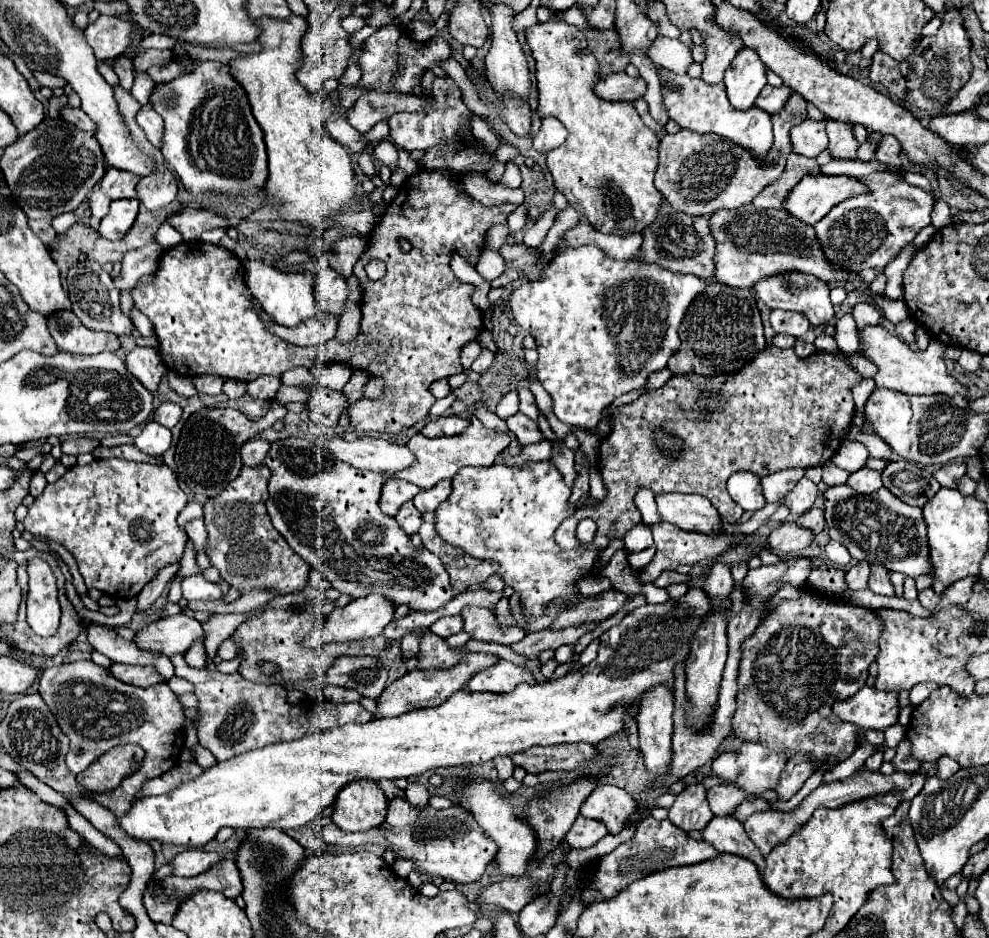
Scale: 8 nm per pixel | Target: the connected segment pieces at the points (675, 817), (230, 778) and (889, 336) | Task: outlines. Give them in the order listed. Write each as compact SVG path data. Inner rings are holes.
M689 785L683 789L683 793L677 795L673 807L669 809L669 821L683 829L705 829L707 823L713 819L713 811L707 805L705 799L705 787L703 785Z
M691 587L679 601L677 599L669 599L667 603L663 605L643 605L639 609L635 609L633 613L629 613L617 627L605 631L599 639L601 639L601 645L599 645L599 655L597 659L583 667L581 671L571 671L569 675L561 677L561 679L555 679L555 681L547 681L547 683L537 683L537 685L517 685L515 691L511 693L471 693L471 691L457 691L453 693L443 705L439 707L427 707L427 709L415 709L411 713L405 713L405 715L399 715L399 717L391 717L391 719L373 719L365 725L343 725L343 727L333 727L325 733L317 733L317 735L309 735L309 737L301 737L297 741L291 741L291 743L275 743L275 745L267 745L263 749L255 749L255 751L249 751L249 753L243 753L243 755L237 755L229 761L223 761L223 763L217 763L213 765L211 769L207 769L201 777L193 779L193 781L187 781L183 783L181 787L173 789L171 793L167 795L157 795L157 797L143 797L139 801L135 801L135 805L131 807L131 811L127 815L123 815L119 821L119 825L131 833L133 837L141 839L141 841L161 841L165 845L181 845L181 847L203 847L205 843L209 843L217 831L221 827L233 827L233 829L249 829L249 827L277 827L277 829L295 829L295 827L305 827L323 807L327 805L333 805L335 799L337 799L337 793L349 785L351 781L361 781L361 779L367 779L367 781L379 781L379 779L409 779L409 777L415 777L415 775L421 775L429 769L437 769L437 767L455 767L455 765L479 765L479 763L485 763L497 755L511 755L511 753L519 753L519 751L525 751L533 745L561 745L561 743L579 743L579 741L585 741L585 743L599 743L619 731L623 731L623 717L639 705L641 701L641 695L649 689L649 685L667 685L673 689L673 667L677 661L685 661L687 653L689 653L689 639L691 635L695 633L695 629L699 629L699 623L701 619L705 617L705 611L709 611L709 597L697 589L697 587Z
M867 325L863 329L857 329L859 333L859 347L863 349L863 357L867 357L871 363L877 365L875 383L877 387L911 393L911 395L933 395L933 393L961 393L969 399L967 389L963 389L947 371L945 371L945 345L931 341L925 351L915 351L907 343L903 343L897 335L887 331L883 325Z

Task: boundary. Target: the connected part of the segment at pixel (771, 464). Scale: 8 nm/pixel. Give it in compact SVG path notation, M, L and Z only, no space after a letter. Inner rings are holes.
M769 345L769 347L765 347L763 351L759 351L745 367L741 367L739 371L735 371L735 373L731 373L731 375L711 375L711 377L697 375L697 373L673 375L661 389L643 393L643 395L641 395L637 401L633 401L633 403L627 403L627 405L621 405L621 407L615 407L615 409L609 409L611 419L613 419L613 421L611 421L613 429L611 429L611 433L601 441L601 447L599 447L599 471L603 473L603 483L605 483L605 487L607 487L607 497L605 497L605 501L599 501L597 507L585 505L585 507L581 507L581 509L577 509L571 517L567 517L567 519L557 527L557 535L555 535L555 537L557 537L557 545L559 545L561 549L575 549L575 547L579 547L579 541L577 541L577 537L575 537L575 527L577 527L579 519L585 519L585 517L591 517L591 519L597 523L595 539L585 545L587 549L599 549L599 551L603 551L603 549L607 547L609 539L613 539L613 537L621 537L621 539L623 539L623 535L625 535L631 527L635 527L635 525L641 523L641 513L635 509L635 503L633 503L633 495L635 495L641 487L649 487L653 493L669 493L669 491L699 493L699 495L707 497L707 499L713 503L713 507L719 511L719 517L721 517L723 521L737 523L737 521L743 517L743 509L729 497L727 487L725 487L727 479L729 479L735 471L751 471L751 473L755 473L755 475L759 475L759 477L765 477L765 475L769 475L769 473L775 473L775 471L781 471L781 469L787 469L787 467L803 467L803 469L807 469L807 467L819 467L819 465L829 463L831 457L835 455L837 447L841 445L843 435L845 435L845 431L847 431L847 427L851 425L851 419L853 419L855 403L853 403L853 397L851 397L851 389L863 379L859 373L855 373L855 371L843 361L843 357L845 357L845 355L831 355L831 353L817 351L817 353L809 355L807 359L799 359L793 349L779 349L779 347L775 347L775 345ZM659 427L667 429L669 433L681 437L681 439L685 441L685 453L683 453L683 457L681 457L679 461L669 461L669 459L665 459L665 457L661 455L659 449L655 449L651 433L653 433L653 429L659 429Z

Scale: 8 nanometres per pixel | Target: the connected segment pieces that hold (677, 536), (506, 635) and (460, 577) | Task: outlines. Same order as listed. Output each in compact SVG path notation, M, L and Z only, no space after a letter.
M655 523L655 525L651 525L651 531L653 531L653 537L655 537L657 555L641 571L641 579L647 581L647 583L653 583L663 571L675 569L677 565L693 565L693 563L699 563L699 561L705 561L705 559L713 559L713 557L721 555L723 551L727 551L729 547L739 543L739 539L735 535L729 535L729 533L723 533L723 531L721 533L711 533L711 535L689 533L689 531L677 529L675 525L669 525L669 523Z
M463 607L461 617L465 621L465 631L473 639L483 639L483 641L493 641L501 645L513 645L525 637L525 631L517 627L509 629L499 629L495 625L495 617L487 607Z
M423 523L419 529L419 537L423 541L423 547L427 547L427 551L431 551L443 561L451 577L451 587L455 595L485 581L497 571L497 565L493 565L491 561L479 561L475 557L469 557L469 553L465 553L463 549L445 543L445 539L439 537L433 523Z

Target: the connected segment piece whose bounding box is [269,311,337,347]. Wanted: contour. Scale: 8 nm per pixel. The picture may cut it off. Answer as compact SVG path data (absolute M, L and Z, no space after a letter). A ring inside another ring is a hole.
M319 311L315 317L295 325L295 327L283 327L283 325L273 323L273 325L269 325L269 329L271 329L271 333L279 335L281 339L285 339L293 345L311 347L311 345L321 345L335 337L337 317L333 317L331 313L325 313L325 311Z

